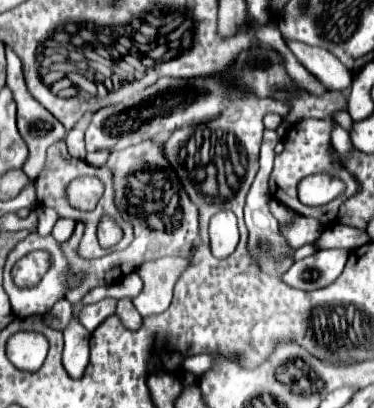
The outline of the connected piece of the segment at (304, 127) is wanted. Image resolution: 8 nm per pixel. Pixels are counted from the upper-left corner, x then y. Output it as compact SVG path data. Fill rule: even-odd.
M303 119L299 121L297 125L291 127L291 131L285 135L285 141L283 141L283 153L275 157L275 169L271 173L271 179L269 179L269 187L273 187L277 193L277 201L291 207L293 211L301 211L301 215L305 217L313 217L321 223L321 227L329 227L333 225L333 221L337 221L337 211L339 207L343 205L343 201L347 197L351 197L355 191L357 191L357 183L353 181L353 177L341 169L341 165L333 159L333 155L329 153L329 135L331 135L331 121L321 121L321 119ZM321 171L327 171L327 173L333 173L337 177L341 178L343 183L347 185L345 187L345 193L339 195L337 199L333 199L331 203L327 205L321 205L321 207L307 207L307 205L301 205L299 199L297 199L297 183L301 181L301 177L307 177L307 175L313 175L313 173L321 173Z

